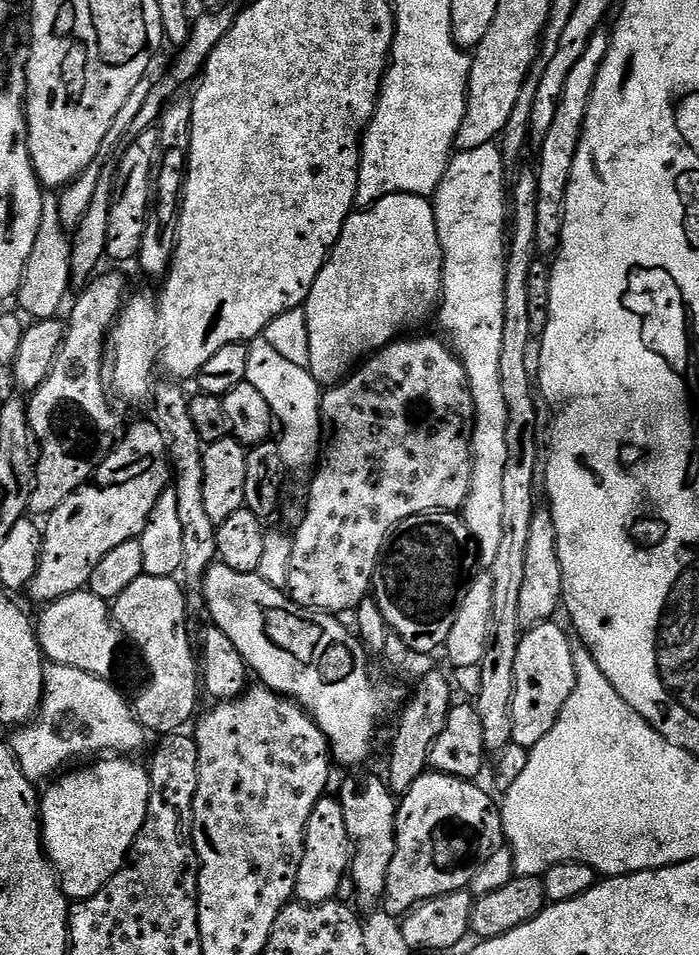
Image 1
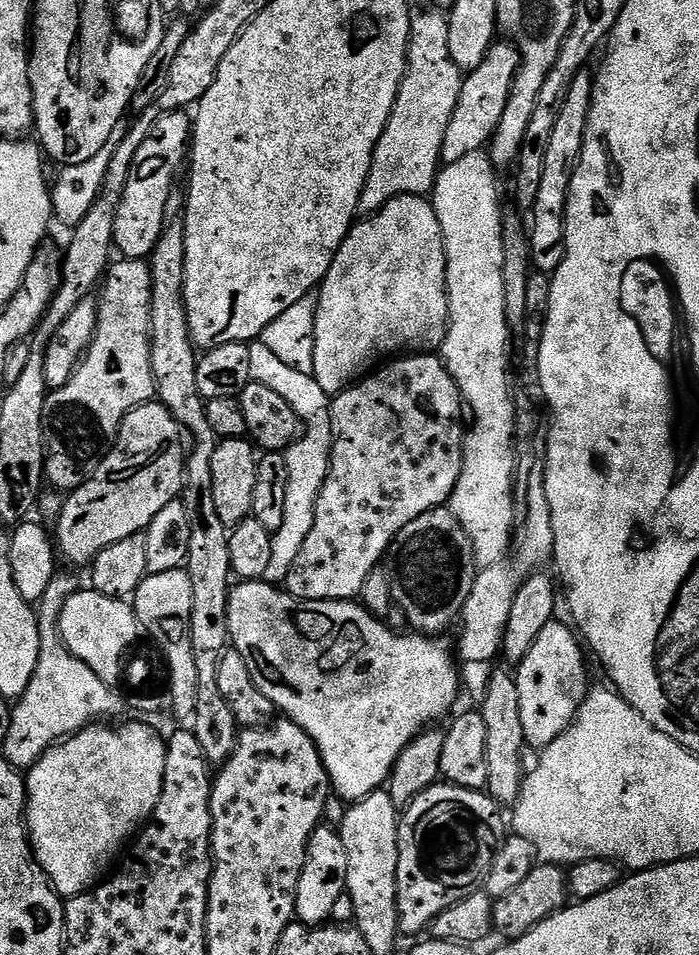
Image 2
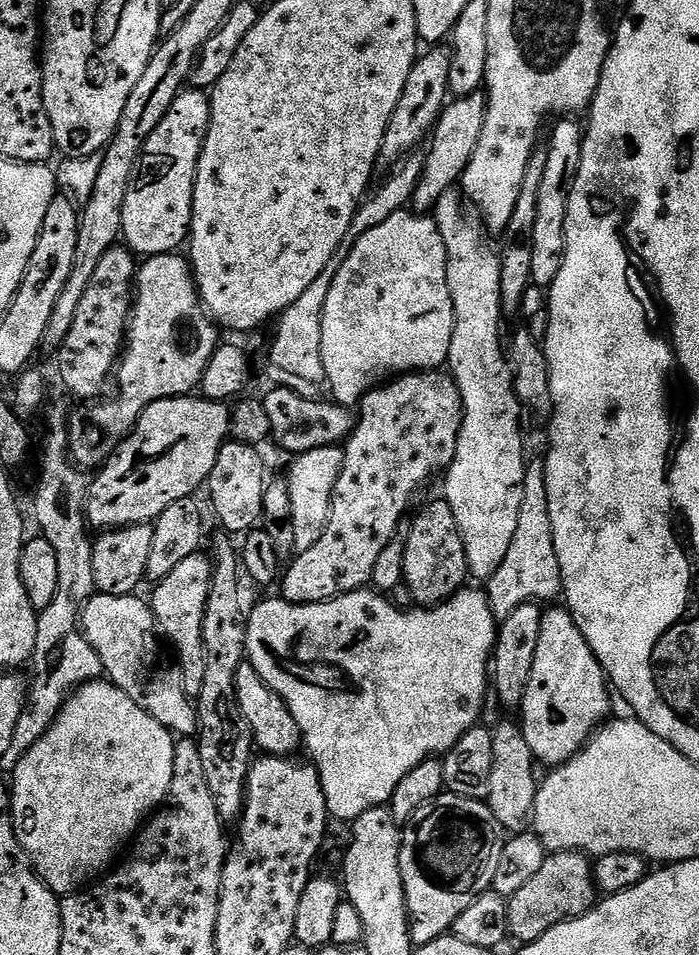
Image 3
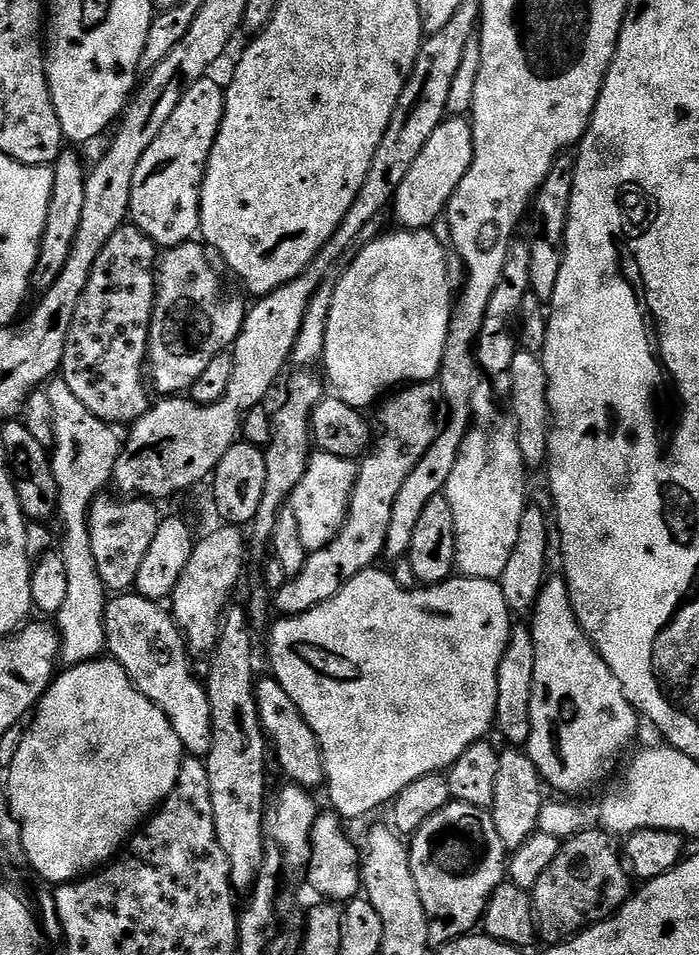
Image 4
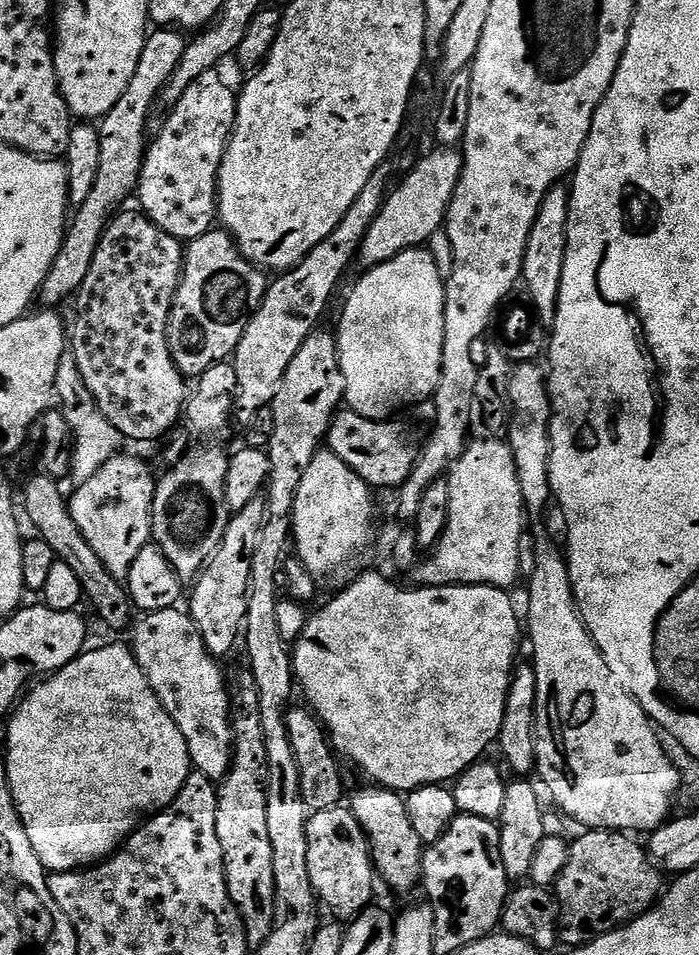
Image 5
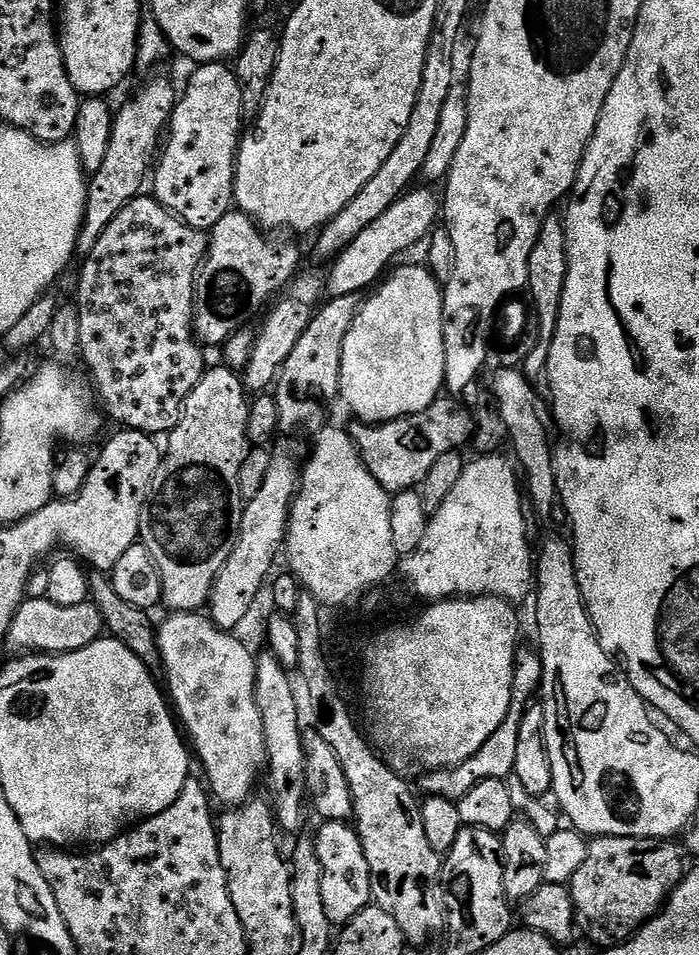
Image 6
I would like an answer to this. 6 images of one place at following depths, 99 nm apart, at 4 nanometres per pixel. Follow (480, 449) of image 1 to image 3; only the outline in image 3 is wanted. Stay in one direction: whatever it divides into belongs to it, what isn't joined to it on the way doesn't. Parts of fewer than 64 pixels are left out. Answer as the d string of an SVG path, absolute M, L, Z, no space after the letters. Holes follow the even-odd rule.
M453 190L442 194L442 198L438 198L434 209L434 219L438 230L442 234L442 238L446 242L446 258L448 265L446 266L446 274L448 275L448 285L450 286L450 298L454 302L454 334L450 338L450 350L448 351L447 371L450 373L452 380L458 386L460 397L462 398L462 406L464 407L464 421L462 422L462 430L458 434L458 446L456 453L452 459L452 465L448 468L444 480L443 499L447 500L450 510L454 510L454 518L458 522L458 530L462 534L462 542L466 550L466 558L468 559L468 571L473 577L476 576L481 582L487 582L496 570L502 565L503 558L506 557L506 552L510 547L510 542L513 541L514 530L518 525L518 514L522 510L523 496L523 480L526 465L526 451L523 446L521 432L521 414L520 400L516 396L516 387L512 381L512 370L508 366L508 358L506 355L505 345L500 345L500 320L504 316L502 302L499 294L499 276L500 276L500 257L497 249L491 248L488 245L490 239L489 233L484 227L483 220L479 215L466 203L465 197L459 191Z

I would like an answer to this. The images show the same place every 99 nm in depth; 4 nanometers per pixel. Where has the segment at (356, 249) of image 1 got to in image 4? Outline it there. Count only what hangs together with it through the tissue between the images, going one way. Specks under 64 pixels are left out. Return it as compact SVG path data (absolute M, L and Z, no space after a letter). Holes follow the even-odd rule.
M427 228L395 231L385 231L376 240L371 240L369 244L363 245L359 249L360 253L357 251L351 257L351 260L353 259L352 265L341 274L340 280L337 279L335 281L334 306L330 306L330 318L326 322L326 346L324 347L322 368L328 371L328 376L326 375L327 383L330 385L331 391L332 388L336 391L333 393L335 393L338 399L357 410L368 410L368 407L372 403L375 405L385 394L391 393L401 386L427 384L435 381L440 375L440 369L444 366L444 351L446 350L448 331L450 330L452 310L454 307L454 292L452 296L454 284L447 278L448 252L442 243L439 242L438 238L435 237L434 233Z

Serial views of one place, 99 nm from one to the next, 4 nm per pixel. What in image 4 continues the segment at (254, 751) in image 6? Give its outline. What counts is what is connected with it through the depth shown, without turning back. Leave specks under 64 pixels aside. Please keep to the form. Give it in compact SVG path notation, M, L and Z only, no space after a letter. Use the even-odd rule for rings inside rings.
M116 594L108 601L104 629L111 659L117 660L136 683L136 688L164 711L185 753L192 758L207 757L212 749L212 711L208 689L192 677L194 668L190 663L188 645L171 611L139 594Z

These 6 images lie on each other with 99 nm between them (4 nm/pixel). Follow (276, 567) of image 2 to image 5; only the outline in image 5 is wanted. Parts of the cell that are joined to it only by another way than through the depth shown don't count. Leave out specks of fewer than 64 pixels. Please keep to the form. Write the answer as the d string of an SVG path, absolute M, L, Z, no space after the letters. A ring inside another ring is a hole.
M327 450L317 452L298 485L292 511L294 552L306 570L317 578L328 576L348 564L372 540L376 528L373 489L342 458Z

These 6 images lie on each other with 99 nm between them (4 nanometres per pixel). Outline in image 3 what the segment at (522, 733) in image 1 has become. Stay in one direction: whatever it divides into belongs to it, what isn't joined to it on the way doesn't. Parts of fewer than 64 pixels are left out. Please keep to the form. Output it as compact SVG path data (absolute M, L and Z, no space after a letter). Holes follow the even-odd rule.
M549 607L542 618L534 670L530 670L530 682L522 705L526 742L530 742L530 750L537 761L547 766L562 765L580 752L588 737L609 719L613 696L608 677L590 650L582 630L578 630L567 607L559 607Z

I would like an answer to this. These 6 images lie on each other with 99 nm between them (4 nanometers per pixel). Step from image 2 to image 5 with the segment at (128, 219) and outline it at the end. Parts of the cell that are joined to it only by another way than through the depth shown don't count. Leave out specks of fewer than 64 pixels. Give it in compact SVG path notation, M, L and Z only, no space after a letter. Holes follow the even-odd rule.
M213 70L194 78L182 94L178 106L169 114L163 130L155 133L154 139L147 145L144 153L144 165L140 171L140 183L136 186L135 195L140 196L139 207L145 216L154 222L166 234L182 242L196 240L202 234L213 231L218 220L218 185L220 167L228 149L228 139L236 125L237 93Z

